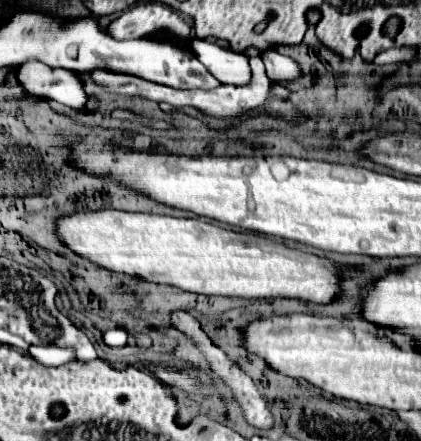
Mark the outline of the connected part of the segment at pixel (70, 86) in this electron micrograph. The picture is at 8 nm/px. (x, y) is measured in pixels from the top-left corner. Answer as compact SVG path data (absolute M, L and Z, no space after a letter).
M26 61L18 65L16 77L28 95L38 99L54 99L76 113L86 113L88 95L78 73L68 69L52 69L38 61Z

